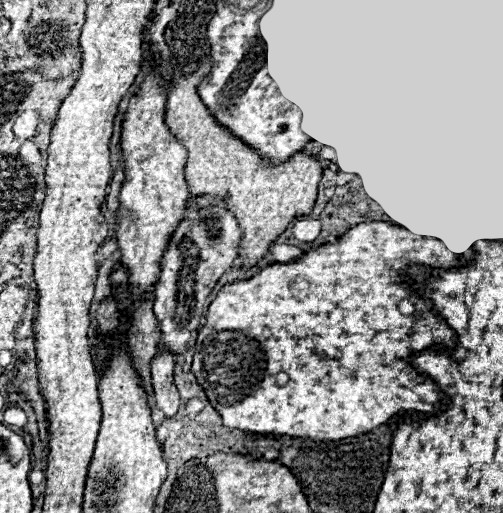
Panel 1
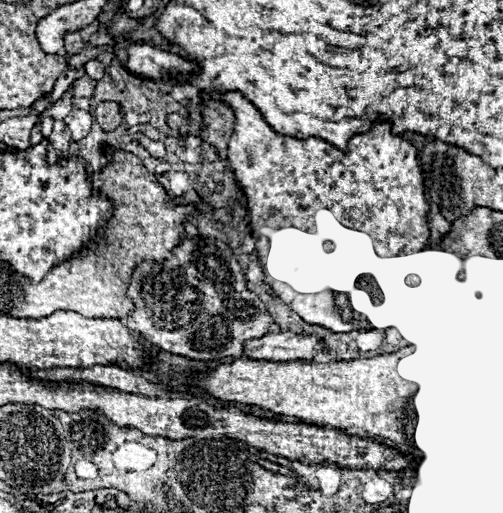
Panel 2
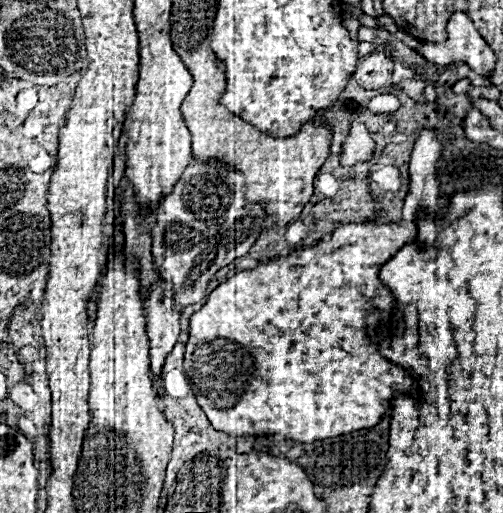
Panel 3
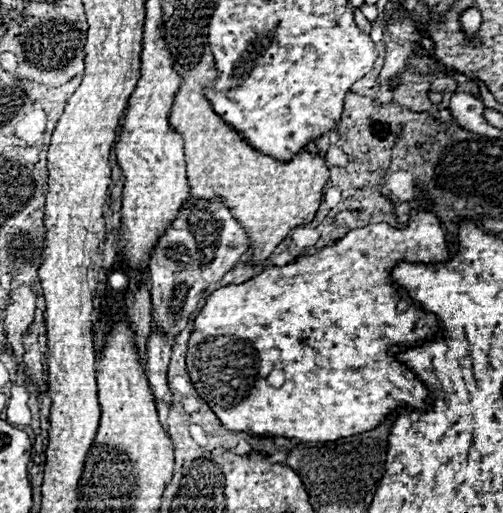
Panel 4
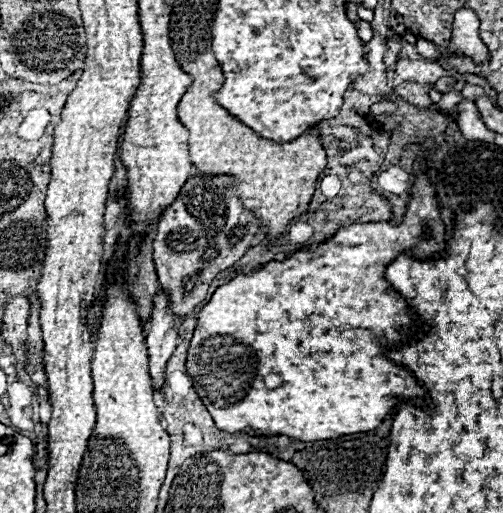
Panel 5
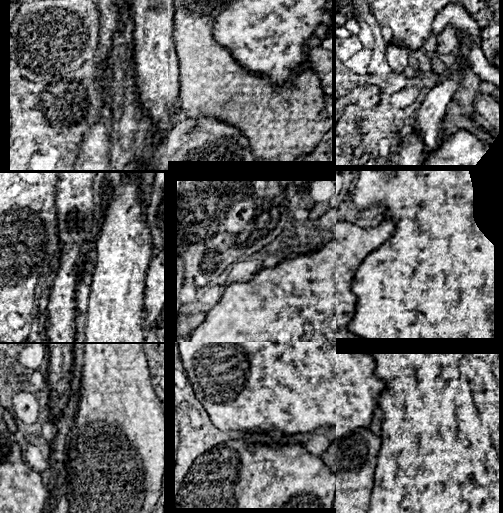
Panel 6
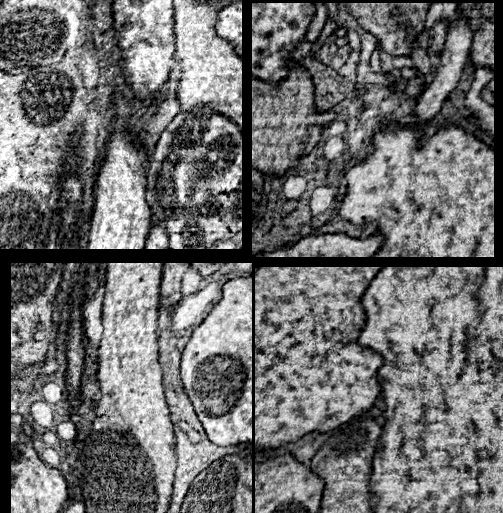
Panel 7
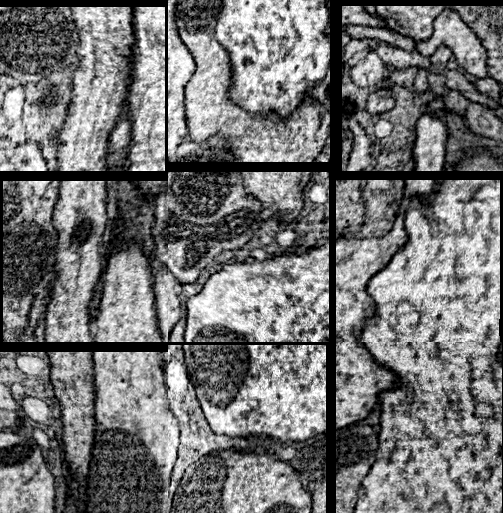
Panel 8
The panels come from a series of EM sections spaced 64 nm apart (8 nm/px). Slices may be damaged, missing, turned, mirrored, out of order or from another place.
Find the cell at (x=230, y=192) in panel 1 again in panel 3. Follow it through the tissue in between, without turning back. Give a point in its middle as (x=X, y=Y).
(x=280, y=172)

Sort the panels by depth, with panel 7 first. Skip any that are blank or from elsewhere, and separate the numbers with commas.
7, 6, 2, 8, 3, 5, 4, 1

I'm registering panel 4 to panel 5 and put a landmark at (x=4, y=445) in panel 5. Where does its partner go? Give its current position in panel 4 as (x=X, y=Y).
(x=3, y=441)

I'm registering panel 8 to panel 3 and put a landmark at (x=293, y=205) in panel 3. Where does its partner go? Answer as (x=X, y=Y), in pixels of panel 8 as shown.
(x=287, y=214)

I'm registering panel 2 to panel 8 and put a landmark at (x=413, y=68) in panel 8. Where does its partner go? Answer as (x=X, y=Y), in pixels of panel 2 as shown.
(x=86, y=72)

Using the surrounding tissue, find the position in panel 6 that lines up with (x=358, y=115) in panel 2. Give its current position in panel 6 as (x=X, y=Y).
(x=394, y=361)

